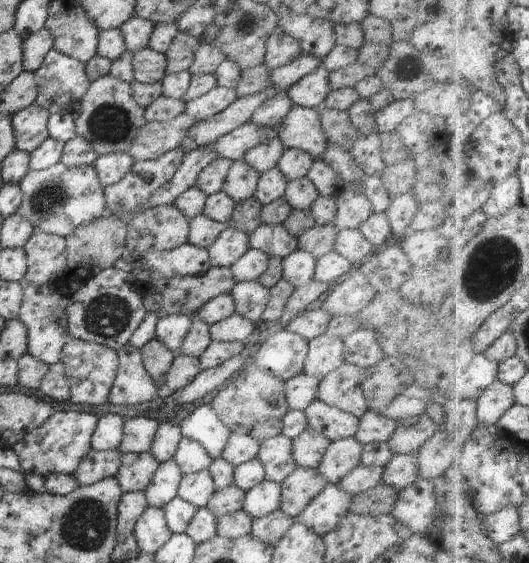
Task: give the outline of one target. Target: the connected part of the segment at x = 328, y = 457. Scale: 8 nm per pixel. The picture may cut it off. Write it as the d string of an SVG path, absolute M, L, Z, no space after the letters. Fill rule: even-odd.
M354 436L331 441L317 469L328 484L337 485L360 465L362 452L363 445Z

